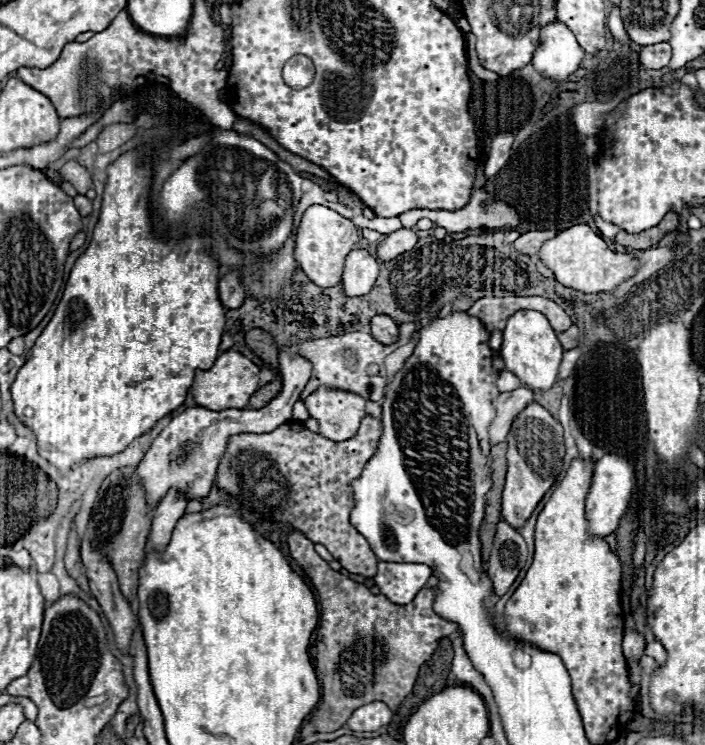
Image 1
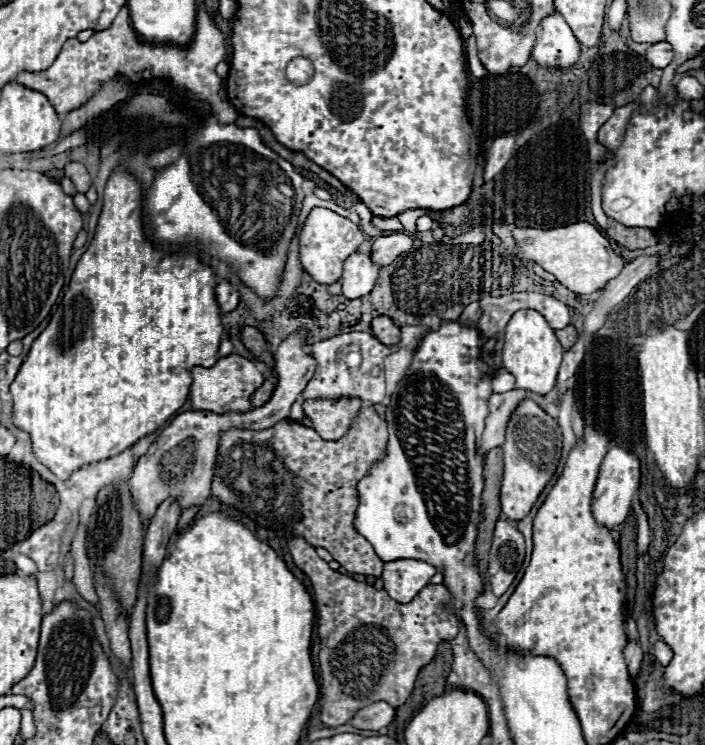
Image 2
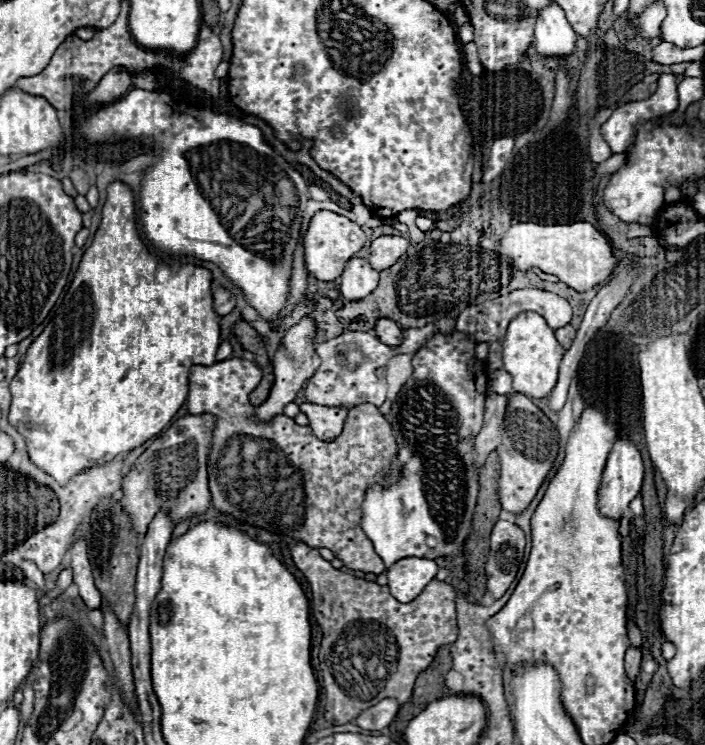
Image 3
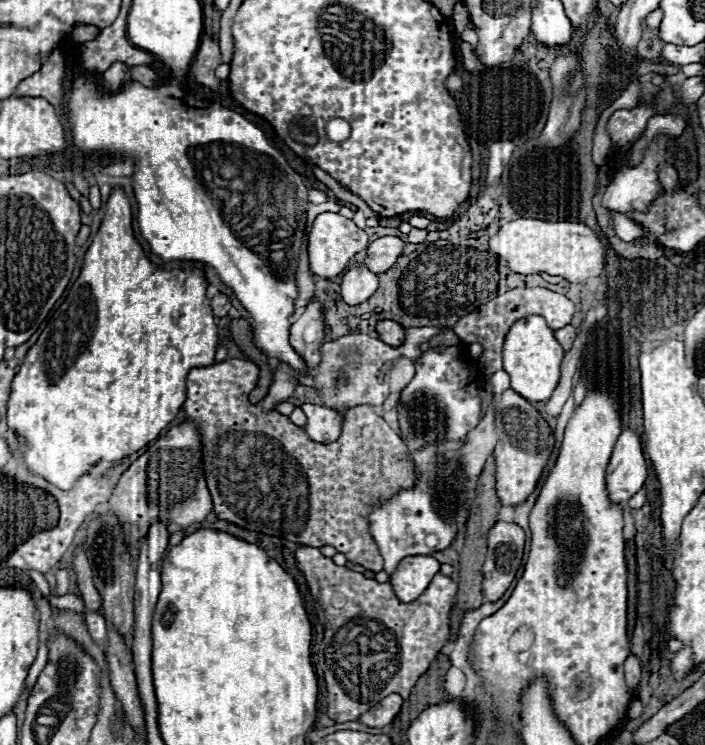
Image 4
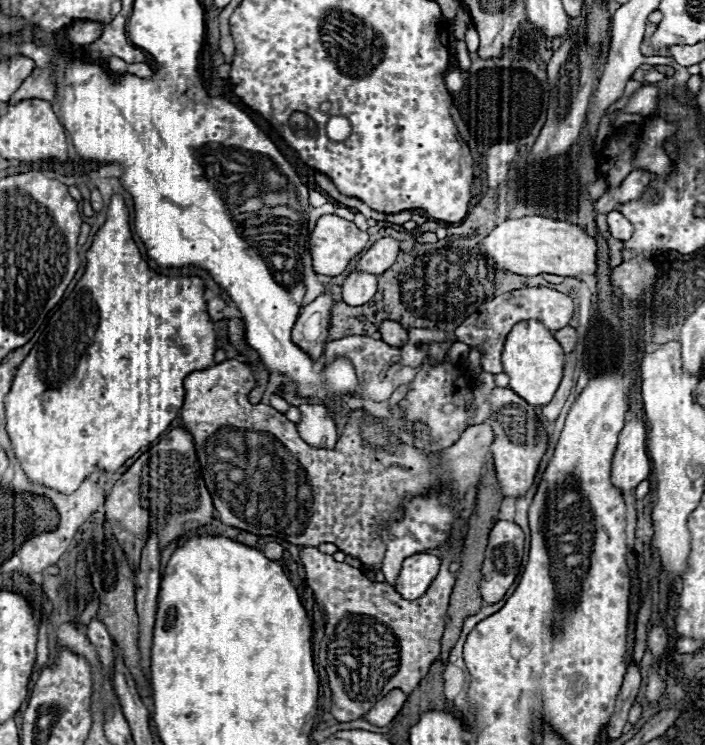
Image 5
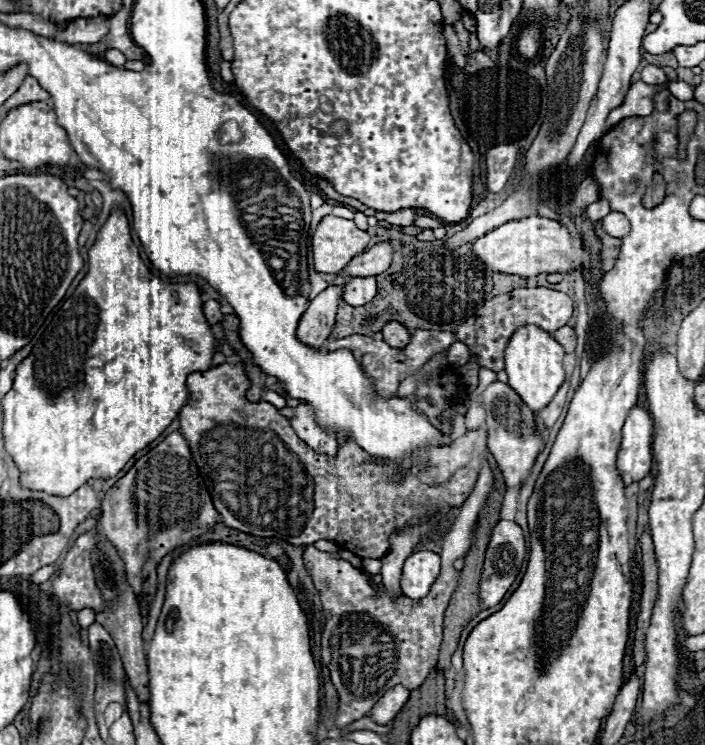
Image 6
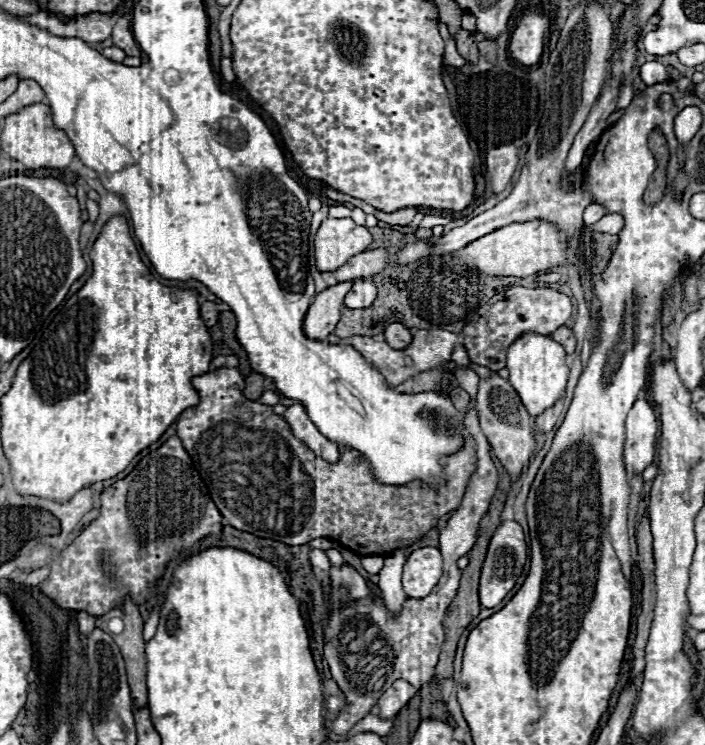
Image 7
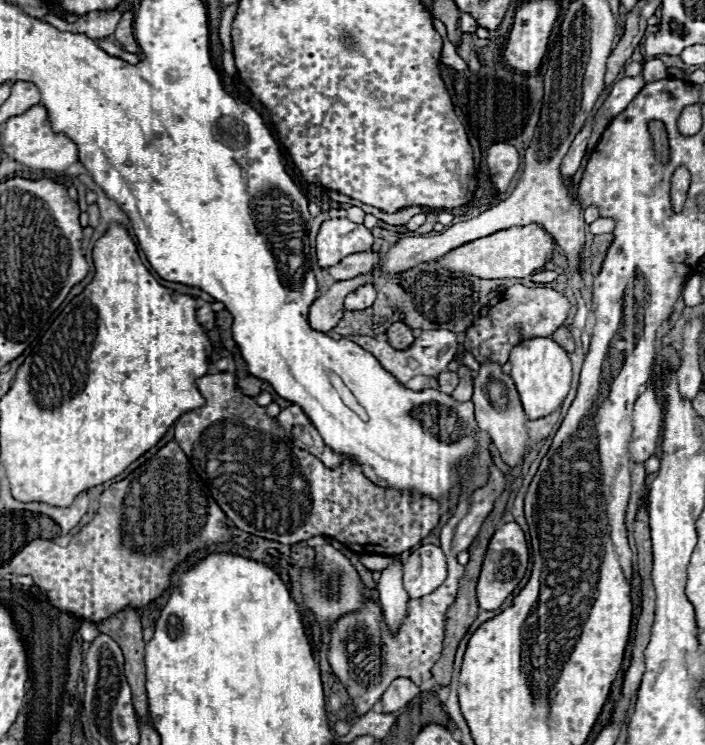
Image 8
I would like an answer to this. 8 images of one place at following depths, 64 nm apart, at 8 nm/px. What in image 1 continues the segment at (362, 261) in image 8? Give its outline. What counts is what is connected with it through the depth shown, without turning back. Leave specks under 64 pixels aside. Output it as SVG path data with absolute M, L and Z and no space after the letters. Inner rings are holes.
M400 228L396 232L386 234L386 238L378 244L378 260L394 260L396 256L410 252L418 242L414 228Z

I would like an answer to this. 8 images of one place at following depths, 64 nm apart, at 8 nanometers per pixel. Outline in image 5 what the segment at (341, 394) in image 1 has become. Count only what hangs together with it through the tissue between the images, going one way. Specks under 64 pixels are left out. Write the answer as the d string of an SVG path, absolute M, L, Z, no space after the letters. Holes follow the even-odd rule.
M302 404L300 412L302 422L296 424L300 436L312 446L332 448L338 440L338 428L330 412L324 406L312 406L312 404Z

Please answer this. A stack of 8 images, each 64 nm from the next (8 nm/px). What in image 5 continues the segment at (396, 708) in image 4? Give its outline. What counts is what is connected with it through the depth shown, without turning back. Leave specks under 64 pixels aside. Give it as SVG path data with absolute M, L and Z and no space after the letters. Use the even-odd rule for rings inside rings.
M392 690L388 696L378 700L368 714L364 714L364 720L368 720L374 726L386 726L394 720L394 716L400 712L404 702L406 702L406 696L400 690Z

